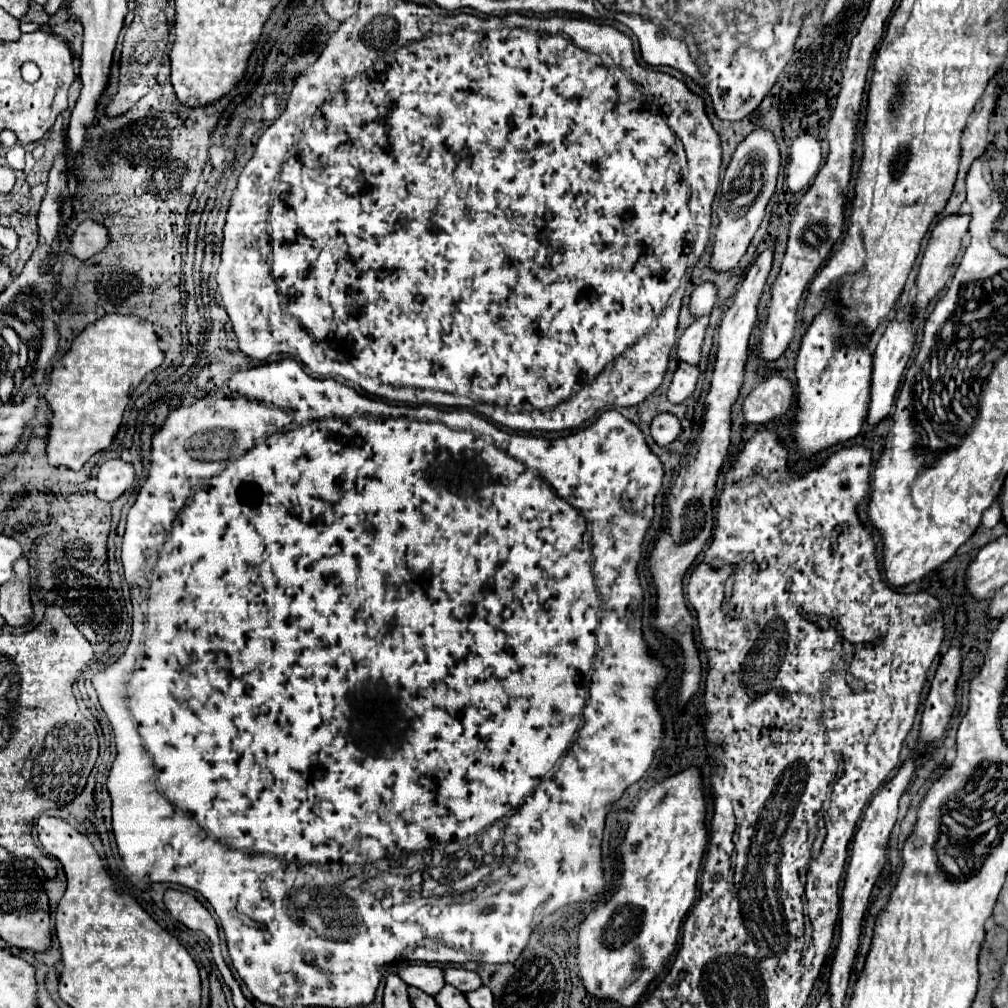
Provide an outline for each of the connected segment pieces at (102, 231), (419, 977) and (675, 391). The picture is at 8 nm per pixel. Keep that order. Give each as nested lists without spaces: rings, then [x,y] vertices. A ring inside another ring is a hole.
[[[84,220],[82,224],[78,224],[74,234],[70,236],[72,252],[80,260],[92,258],[100,250],[104,250],[104,246],[108,246],[108,242],[110,242],[108,228],[96,220]]]
[[[412,964],[400,970],[398,974],[408,986],[416,986],[424,990],[426,994],[438,994],[438,990],[446,984],[442,976],[442,968],[438,966],[428,966],[428,964]]]
[[[680,364],[678,370],[674,372],[672,384],[668,388],[668,400],[674,402],[674,404],[684,402],[694,392],[696,382],[698,382],[698,376],[700,376],[700,368],[698,366]]]

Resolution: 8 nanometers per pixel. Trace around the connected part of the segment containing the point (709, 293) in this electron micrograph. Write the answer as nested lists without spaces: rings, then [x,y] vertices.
[[[702,282],[700,286],[696,286],[690,298],[690,310],[694,318],[710,314],[716,304],[716,298],[718,298],[718,288],[714,282]]]

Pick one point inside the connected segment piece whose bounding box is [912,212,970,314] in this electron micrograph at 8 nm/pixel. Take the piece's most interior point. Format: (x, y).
(944, 244)

